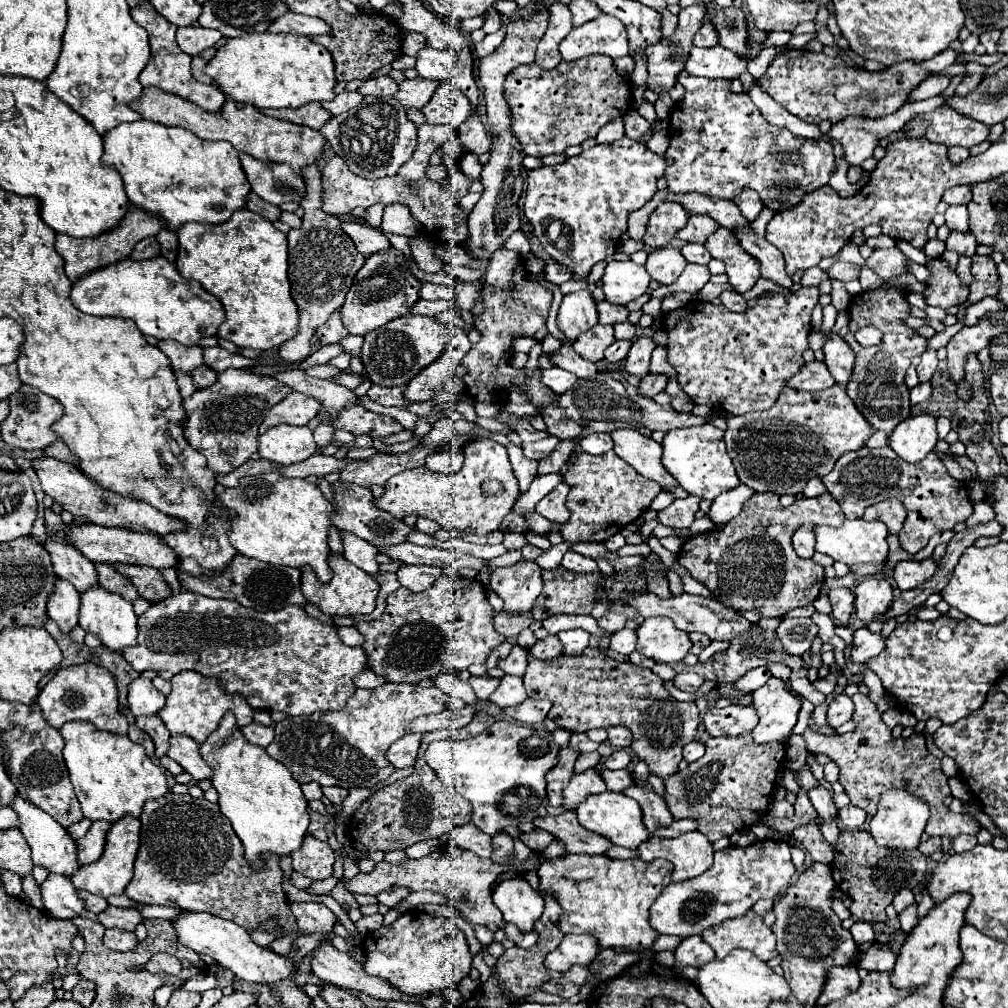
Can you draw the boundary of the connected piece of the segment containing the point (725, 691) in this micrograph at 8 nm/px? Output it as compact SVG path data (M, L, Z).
M755 626L755 630L747 630L743 636L735 636L731 640L731 646L727 648L727 654L715 654L713 656L715 674L721 678L721 684L719 684L721 696L741 696L741 692L735 692L731 688L731 684L739 676L743 676L747 670L757 668L757 666L765 666L769 662L781 662L789 668L795 668L799 664L799 656L785 656L775 632L771 632L771 630L757 630L757 626Z

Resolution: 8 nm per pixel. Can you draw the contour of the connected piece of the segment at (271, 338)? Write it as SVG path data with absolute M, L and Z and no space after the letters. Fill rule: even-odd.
M243 208L239 212L233 212L233 216L223 224L183 224L183 228L179 230L179 256L175 266L183 278L197 280L225 306L225 322L219 326L221 338L231 340L241 348L269 350L295 336L299 310L291 296L291 284L287 276L287 238L263 216Z

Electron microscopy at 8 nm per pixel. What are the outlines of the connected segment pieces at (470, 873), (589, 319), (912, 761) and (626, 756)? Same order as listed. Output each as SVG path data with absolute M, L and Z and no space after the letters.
M535 828L531 834L523 834L521 840L527 846L531 846L531 850L533 850L533 854L525 862L491 862L491 860L477 858L473 852L467 852L463 848L455 848L453 846L453 848L449 848L445 852L439 852L439 854L435 850L429 856L423 856L419 860L407 860L401 866L379 862L373 872L369 872L369 874L361 874L359 872L353 880L347 880L345 886L347 886L349 892L373 894L373 896L377 896L379 892L389 890L389 888L407 888L409 892L431 890L431 892L437 892L437 894L445 896L449 900L449 904L455 906L461 912L461 916L465 920L469 920L471 924L481 924L481 926L495 924L495 926L501 928L505 924L505 920L503 920L499 908L491 900L493 884L497 882L497 878L501 878L501 874L509 872L511 868L519 870L519 876L525 874L527 870L537 870L539 854L535 854L535 852L543 852L543 848L553 840L553 836L549 832L545 832L545 830Z
M579 290L563 296L557 324L571 342L599 322L595 304L597 302L589 290Z
M857 692L853 696L855 702L855 730L849 734L833 734L825 736L813 732L811 728L805 730L803 738L807 742L809 752L823 752L839 766L839 782L845 788L845 794L851 798L853 806L863 808L869 816L877 812L879 798L885 790L905 790L911 792L915 798L923 800L931 808L931 818L927 820L927 834L929 836L949 836L955 838L959 834L977 834L979 822L967 814L951 812L943 800L947 796L947 776L941 770L941 762L929 754L925 746L923 734L911 734L909 738L893 738L891 728L883 722L881 714L877 712L875 702L871 702L865 694Z
M617 750L605 760L605 766L611 770L617 770L617 768L627 768L629 762L631 762L631 754L627 750Z

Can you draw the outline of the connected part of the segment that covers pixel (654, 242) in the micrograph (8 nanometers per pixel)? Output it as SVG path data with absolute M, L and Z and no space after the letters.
M677 202L659 204L649 216L647 232L643 238L645 244L651 248L667 246L669 240L675 236L675 232L687 224L687 220L689 220L689 214L681 204Z

